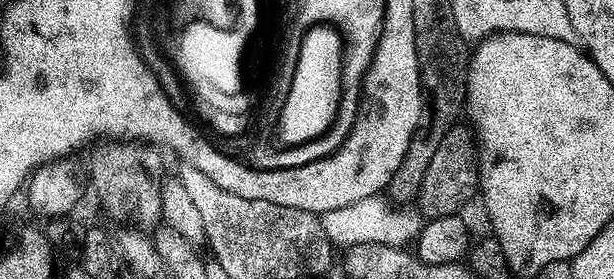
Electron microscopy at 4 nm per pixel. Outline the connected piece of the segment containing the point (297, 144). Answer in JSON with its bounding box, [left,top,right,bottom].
[277,24,343,160]

